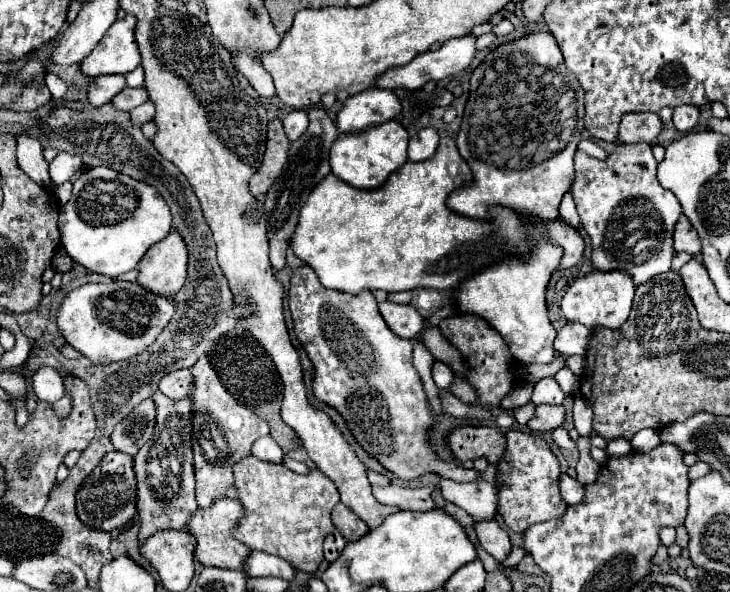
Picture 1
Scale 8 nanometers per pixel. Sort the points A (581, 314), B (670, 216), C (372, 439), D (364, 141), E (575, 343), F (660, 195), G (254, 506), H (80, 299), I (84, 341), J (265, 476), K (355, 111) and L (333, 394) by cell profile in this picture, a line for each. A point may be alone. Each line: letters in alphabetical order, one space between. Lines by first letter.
A
B F
C L
D
E
G J
H I
K

